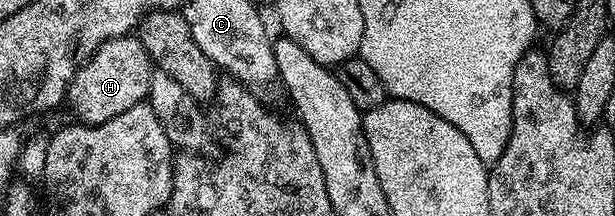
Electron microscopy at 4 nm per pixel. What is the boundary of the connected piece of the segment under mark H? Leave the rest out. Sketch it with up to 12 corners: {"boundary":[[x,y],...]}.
{"boundary":[[137,36],[104,42],[70,81],[83,125],[116,119],[150,95]]}

